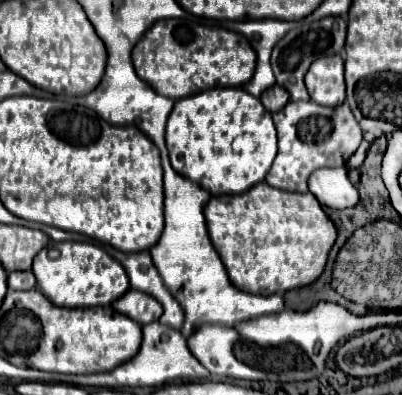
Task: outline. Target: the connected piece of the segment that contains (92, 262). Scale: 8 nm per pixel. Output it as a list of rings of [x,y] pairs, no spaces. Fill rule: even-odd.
[[[49,242],[35,260],[33,274],[39,290],[59,306],[89,308],[95,304],[111,304],[129,290],[127,272],[105,250],[89,242]]]

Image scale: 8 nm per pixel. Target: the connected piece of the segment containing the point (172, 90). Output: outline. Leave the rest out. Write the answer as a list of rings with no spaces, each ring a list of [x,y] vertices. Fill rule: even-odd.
[[[175,18],[159,20],[151,30],[143,34],[143,38],[133,48],[133,66],[137,76],[147,84],[151,84],[151,88],[155,88],[159,94],[171,100],[179,100],[215,86],[241,86],[247,80],[251,80],[255,72],[255,60],[257,60],[255,50],[251,48],[251,44],[243,34],[225,28],[217,30],[215,34],[207,34],[203,24],[195,24],[189,20],[175,20]]]

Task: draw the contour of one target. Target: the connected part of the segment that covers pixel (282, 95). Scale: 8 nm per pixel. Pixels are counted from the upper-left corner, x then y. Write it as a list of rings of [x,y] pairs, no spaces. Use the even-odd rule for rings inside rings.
[[[275,84],[273,88],[269,88],[269,90],[263,92],[261,102],[263,102],[263,106],[265,106],[269,112],[277,112],[277,110],[281,110],[281,108],[289,102],[289,92]]]

